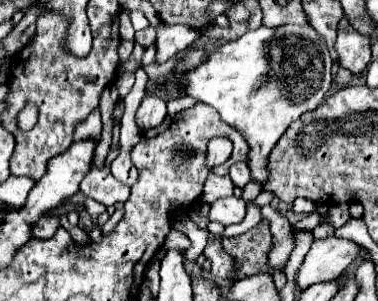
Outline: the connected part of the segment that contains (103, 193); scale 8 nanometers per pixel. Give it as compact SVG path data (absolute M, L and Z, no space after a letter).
M90 167L90 173L86 175L86 179L82 179L80 191L92 199L96 199L102 205L114 205L118 201L126 201L130 197L130 187L126 187L124 183L116 181L106 167Z

